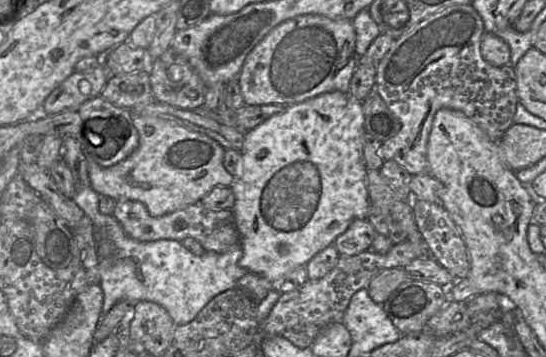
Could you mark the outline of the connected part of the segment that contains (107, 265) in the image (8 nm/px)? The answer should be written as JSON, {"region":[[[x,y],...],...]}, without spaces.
{"region":[[[72,136],[63,137],[62,156],[74,180],[75,194],[72,199],[92,221],[95,240],[96,233],[104,231],[114,243],[114,254],[99,257],[97,266],[99,286],[103,292],[101,318],[119,301],[126,301],[131,307],[139,301],[150,301],[164,307],[176,325],[187,324],[215,296],[237,287],[239,278],[248,272],[238,264],[243,253],[240,244],[225,253],[205,251],[195,255],[177,240],[141,242],[129,237],[113,215],[99,212],[100,195],[91,187],[86,155]]]}

